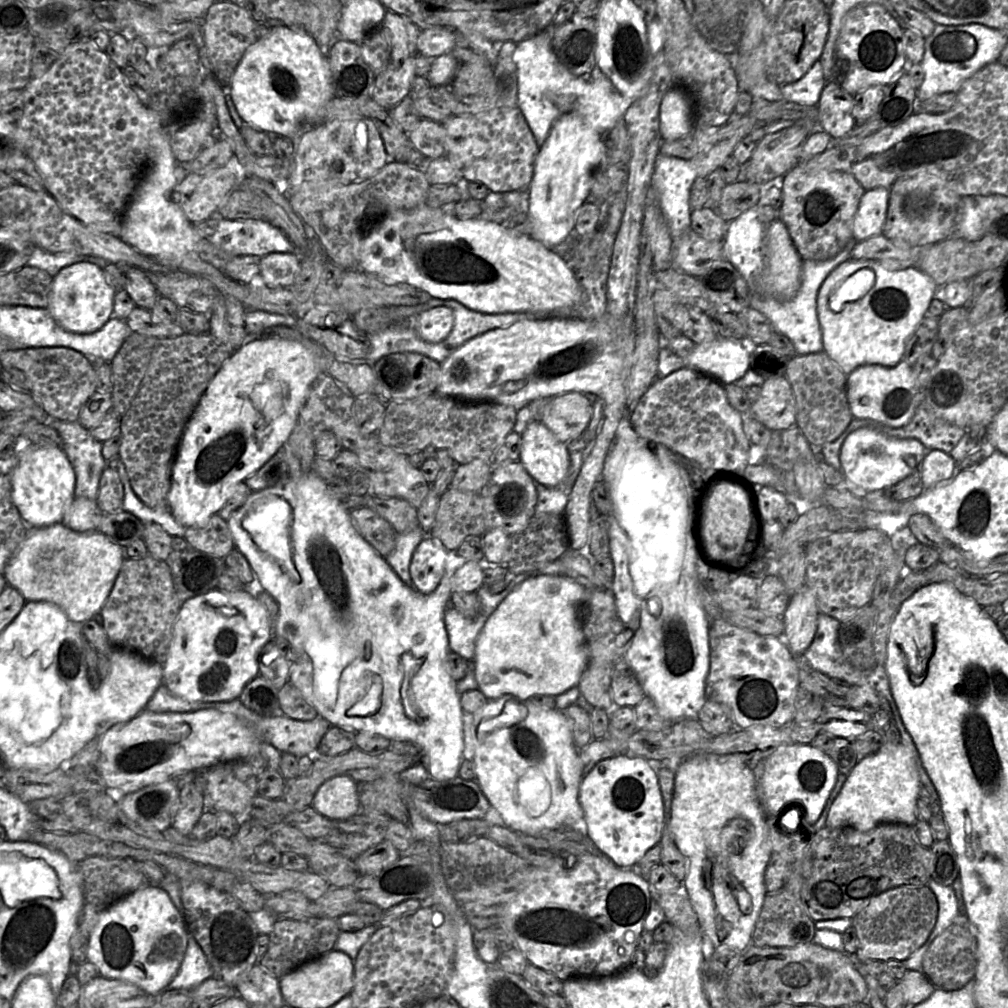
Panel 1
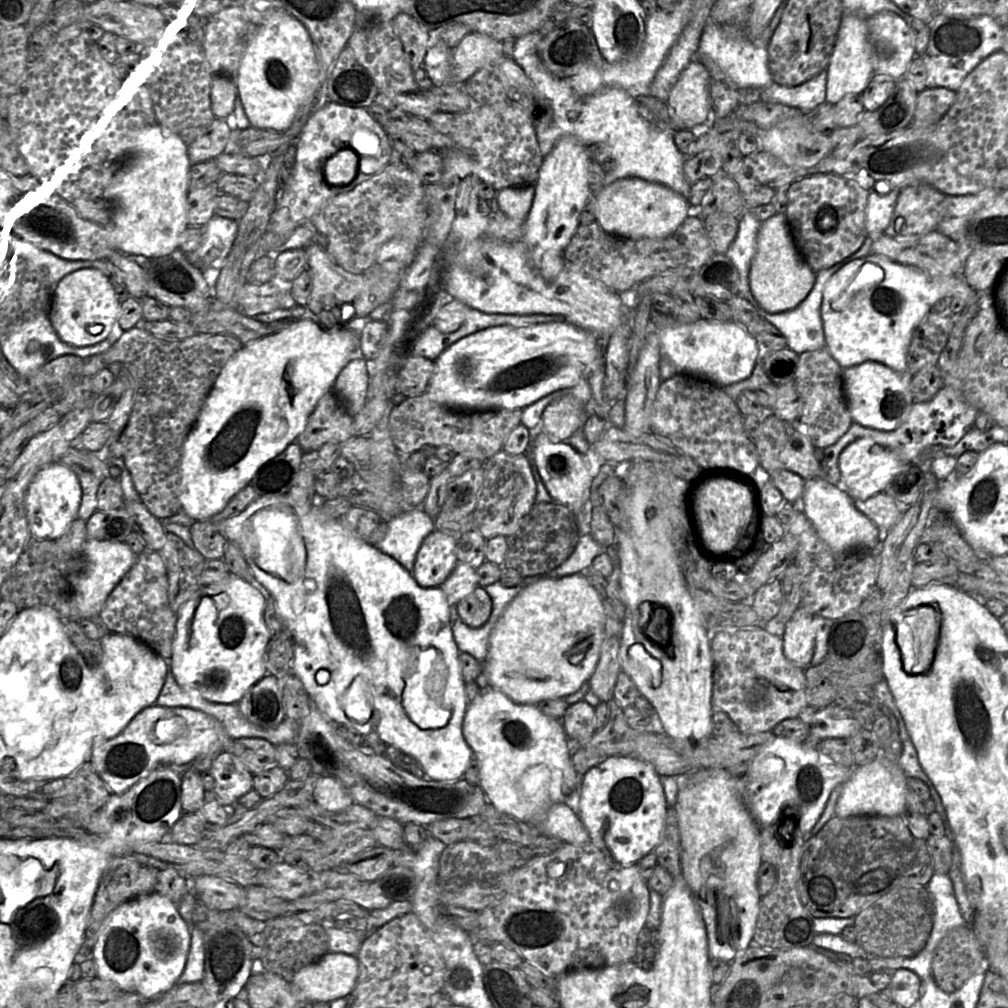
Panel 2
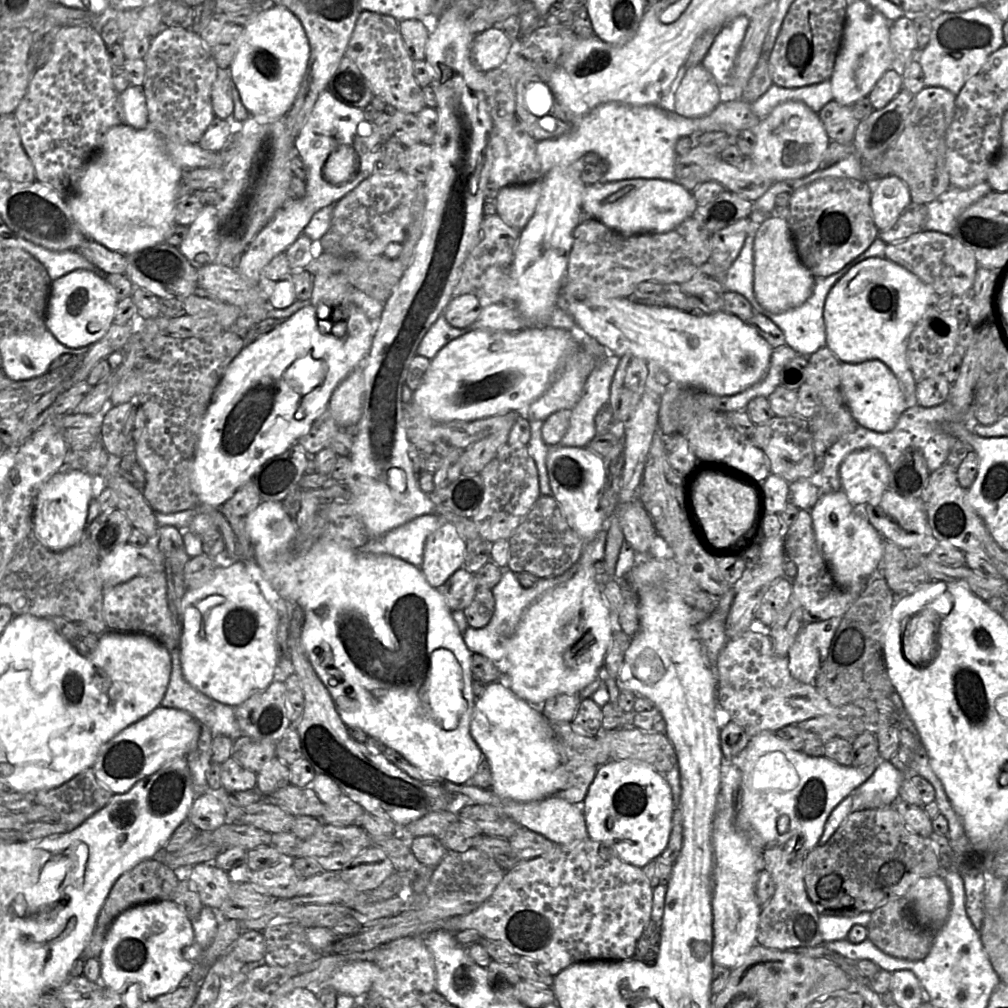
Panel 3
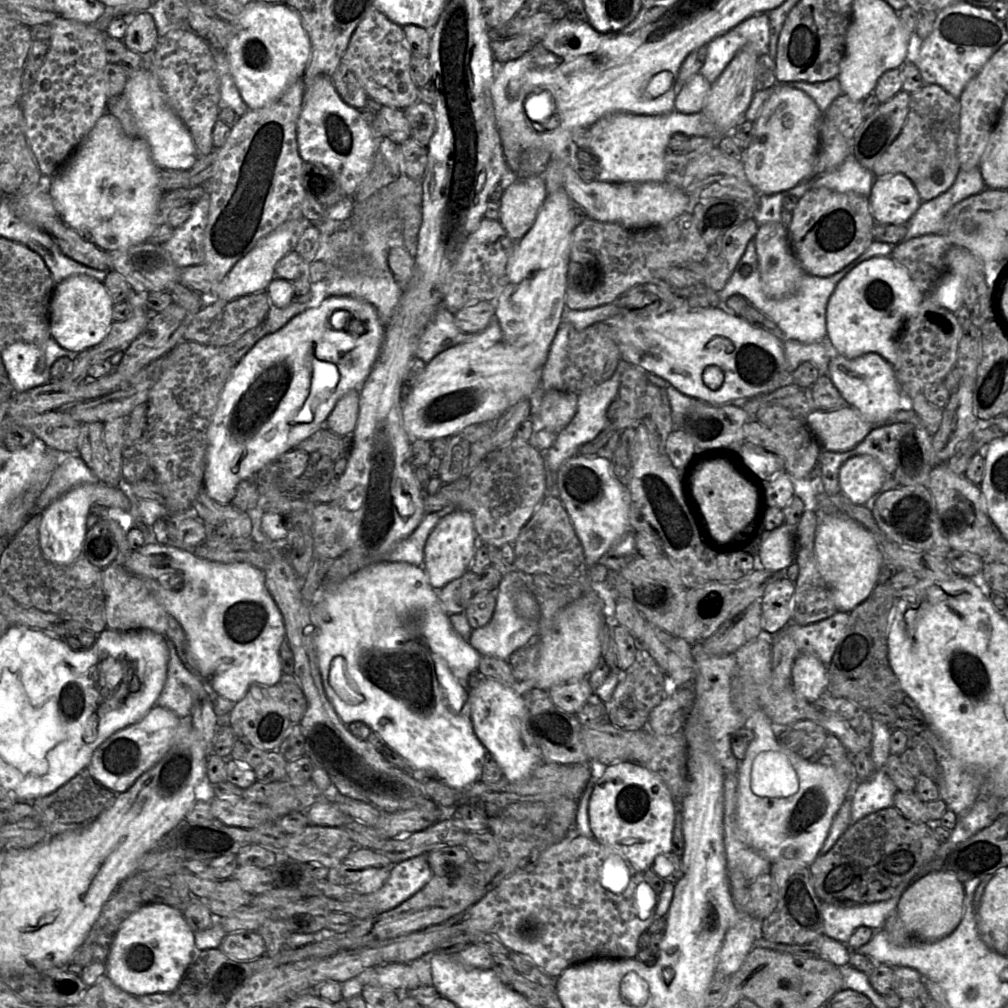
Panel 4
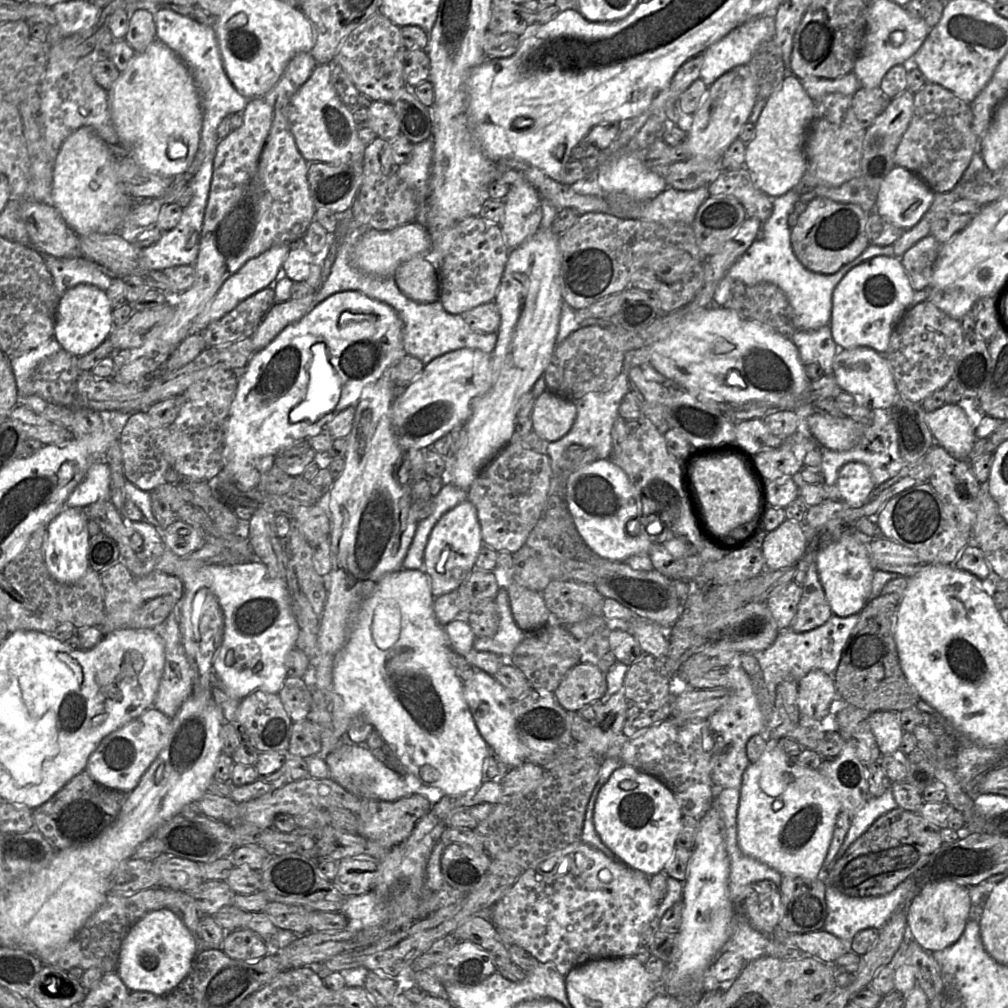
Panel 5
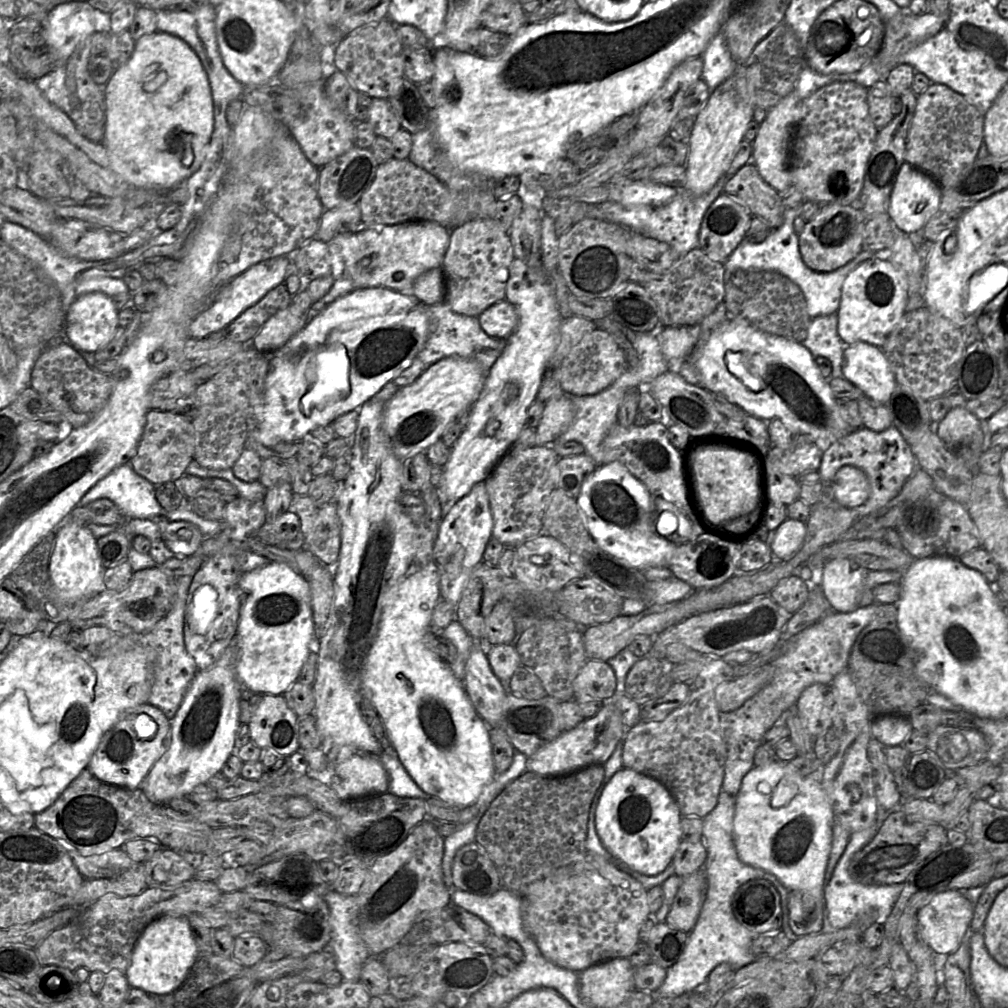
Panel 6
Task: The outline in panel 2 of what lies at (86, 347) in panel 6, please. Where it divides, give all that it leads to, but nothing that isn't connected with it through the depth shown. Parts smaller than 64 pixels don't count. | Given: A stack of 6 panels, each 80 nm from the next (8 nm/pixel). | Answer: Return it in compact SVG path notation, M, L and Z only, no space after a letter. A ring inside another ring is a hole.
M95 268L77 269L57 281L51 288L47 307L47 315L59 338L77 347L106 339L114 328L119 311L119 299L109 277Z

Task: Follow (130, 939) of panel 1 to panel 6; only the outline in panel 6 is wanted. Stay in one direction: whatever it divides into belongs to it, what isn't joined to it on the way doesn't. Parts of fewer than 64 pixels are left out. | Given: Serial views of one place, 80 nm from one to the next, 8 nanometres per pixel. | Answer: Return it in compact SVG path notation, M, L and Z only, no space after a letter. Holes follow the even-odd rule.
M161 916L142 932L132 953L125 977L131 988L139 988L150 995L164 995L176 990L199 955L199 950L186 917Z

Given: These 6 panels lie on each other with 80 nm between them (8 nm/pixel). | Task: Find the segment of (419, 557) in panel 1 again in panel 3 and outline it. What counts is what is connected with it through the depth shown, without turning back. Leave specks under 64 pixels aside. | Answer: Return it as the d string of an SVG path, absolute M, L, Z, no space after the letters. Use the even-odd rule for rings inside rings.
M444 523L428 537L424 547L420 569L427 583L436 589L442 587L464 566L465 552L466 540L452 523Z

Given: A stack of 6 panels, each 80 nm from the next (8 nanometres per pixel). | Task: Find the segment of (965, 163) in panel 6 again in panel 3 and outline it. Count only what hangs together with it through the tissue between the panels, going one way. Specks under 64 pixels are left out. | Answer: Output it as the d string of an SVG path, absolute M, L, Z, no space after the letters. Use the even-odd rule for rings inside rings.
M925 86L914 95L912 108L904 130L895 143L883 153L883 156L873 161L872 176L883 179L897 176L908 186L911 200L914 204L928 204L951 186L946 168L946 134L955 113L956 96L942 87Z

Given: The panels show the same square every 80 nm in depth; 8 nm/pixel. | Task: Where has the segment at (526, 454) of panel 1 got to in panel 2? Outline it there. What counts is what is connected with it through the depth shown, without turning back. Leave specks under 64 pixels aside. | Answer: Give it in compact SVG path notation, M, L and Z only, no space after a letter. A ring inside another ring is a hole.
M544 431L539 432L532 440L528 451L534 467L553 500L567 506L573 514L578 514L583 504L590 500L590 487L604 462L600 455L593 452L593 447L585 454L580 454L568 442L553 442Z

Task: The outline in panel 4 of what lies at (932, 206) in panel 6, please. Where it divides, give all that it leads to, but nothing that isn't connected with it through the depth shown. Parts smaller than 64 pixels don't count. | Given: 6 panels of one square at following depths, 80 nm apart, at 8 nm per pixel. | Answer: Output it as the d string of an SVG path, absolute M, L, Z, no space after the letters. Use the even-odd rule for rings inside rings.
M901 173L875 179L869 200L879 224L907 224L922 203L913 183Z

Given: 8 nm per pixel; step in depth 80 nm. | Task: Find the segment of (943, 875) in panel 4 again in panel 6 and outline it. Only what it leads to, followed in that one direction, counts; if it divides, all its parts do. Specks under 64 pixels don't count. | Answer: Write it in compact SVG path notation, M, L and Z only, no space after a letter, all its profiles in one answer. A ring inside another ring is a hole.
M948 890L934 895L917 913L917 921L923 941L934 954L951 955L958 950L973 918L973 903L967 893Z

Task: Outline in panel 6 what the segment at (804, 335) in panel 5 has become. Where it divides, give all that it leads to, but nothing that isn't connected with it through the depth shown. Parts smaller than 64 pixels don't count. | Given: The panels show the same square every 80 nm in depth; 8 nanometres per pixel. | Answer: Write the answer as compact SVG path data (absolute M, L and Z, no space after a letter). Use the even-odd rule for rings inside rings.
M837 313L811 321L807 337L802 342L814 358L825 357L832 364L832 378L843 378L842 360L846 345L838 335Z

